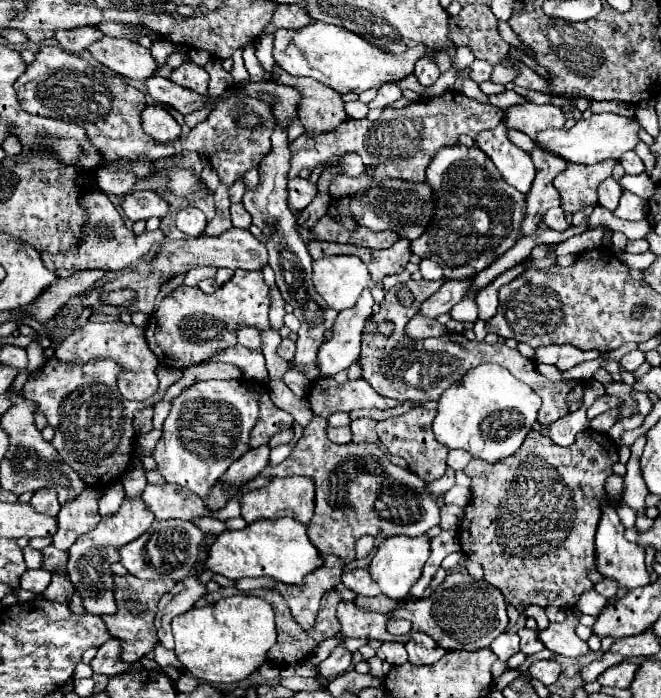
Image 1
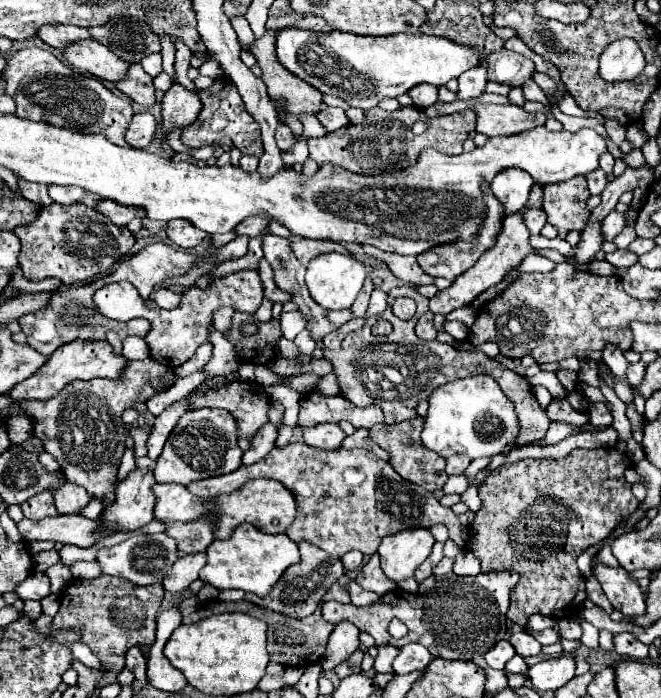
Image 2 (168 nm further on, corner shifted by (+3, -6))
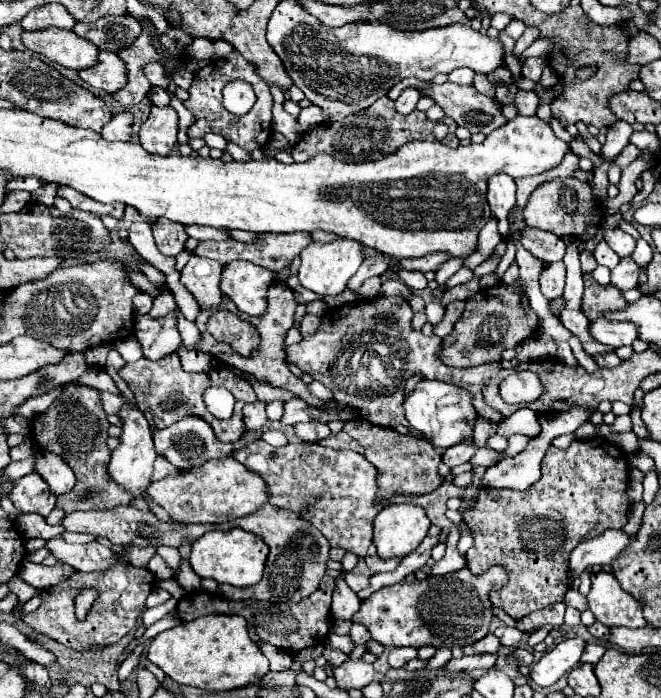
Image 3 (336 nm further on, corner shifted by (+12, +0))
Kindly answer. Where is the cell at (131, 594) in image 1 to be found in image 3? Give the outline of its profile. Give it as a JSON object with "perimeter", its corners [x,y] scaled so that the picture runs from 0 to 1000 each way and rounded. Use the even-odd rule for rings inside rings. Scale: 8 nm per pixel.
{"perimeter":[[[169,809],[163,818],[151,821],[115,818],[106,827],[106,832],[97,832],[79,844],[64,847],[61,870],[51,878],[36,881],[33,890],[51,904],[100,927],[109,927],[115,933],[136,933],[142,927],[157,927],[182,918],[200,898],[206,898],[209,884],[218,875],[218,861],[230,844],[233,844],[233,824],[224,815],[209,815],[200,809]],[[124,841],[145,841],[151,847],[151,855],[145,858],[136,881],[127,890],[115,887],[112,878],[112,852]]]}

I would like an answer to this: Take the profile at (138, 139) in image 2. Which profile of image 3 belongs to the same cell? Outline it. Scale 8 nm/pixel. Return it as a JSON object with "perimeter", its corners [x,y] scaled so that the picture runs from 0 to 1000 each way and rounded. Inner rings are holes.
{"perimeter":[[[182,162],[163,173],[163,179],[154,182],[151,193],[160,202],[197,202],[200,196],[200,173],[203,168],[197,162]]]}

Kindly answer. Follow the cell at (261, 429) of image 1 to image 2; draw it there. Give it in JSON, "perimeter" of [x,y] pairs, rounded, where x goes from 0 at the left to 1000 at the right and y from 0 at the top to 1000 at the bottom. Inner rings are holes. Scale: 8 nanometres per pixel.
{"perimeter":[[[352,546],[334,557],[316,557],[310,566],[289,572],[289,586],[298,583],[334,583],[349,586],[362,600],[362,640],[374,646],[383,623],[407,606],[407,569],[392,549]]]}

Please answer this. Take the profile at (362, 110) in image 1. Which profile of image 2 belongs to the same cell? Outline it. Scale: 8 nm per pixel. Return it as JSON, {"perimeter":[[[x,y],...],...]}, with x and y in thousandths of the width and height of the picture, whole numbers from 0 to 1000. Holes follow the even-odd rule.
{"perimeter":[[[498,153],[498,156],[486,159],[480,170],[483,170],[483,173],[486,173],[498,188],[510,188],[510,185],[528,179],[525,162],[522,162],[519,156],[513,156],[513,153]]]}

